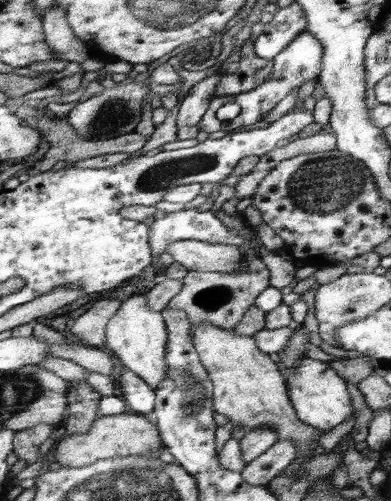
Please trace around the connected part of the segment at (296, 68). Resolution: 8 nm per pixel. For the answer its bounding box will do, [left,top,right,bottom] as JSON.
[199,28,323,133]

